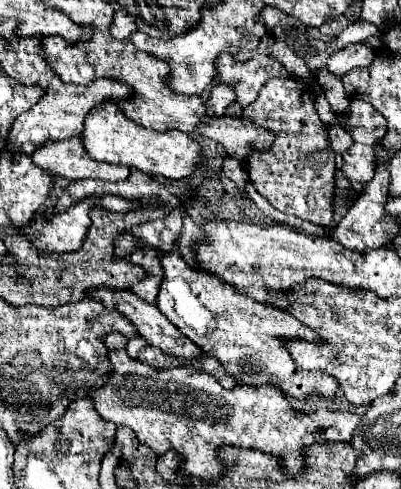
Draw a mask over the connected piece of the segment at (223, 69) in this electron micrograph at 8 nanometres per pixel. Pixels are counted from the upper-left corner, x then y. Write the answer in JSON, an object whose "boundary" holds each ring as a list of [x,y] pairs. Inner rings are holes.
{"boundary":[[[221,53],[215,61],[215,83],[233,87],[237,103],[247,107],[271,77],[287,77],[287,69],[269,53],[259,53],[249,61],[237,61],[231,53]]]}

